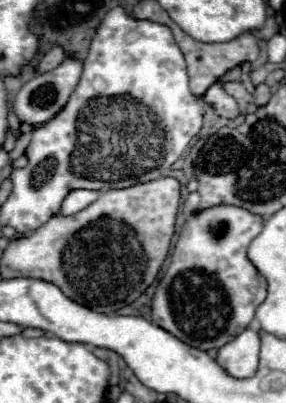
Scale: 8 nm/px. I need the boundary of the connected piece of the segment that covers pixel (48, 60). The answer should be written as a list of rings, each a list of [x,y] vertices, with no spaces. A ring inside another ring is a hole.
[[[52,47],[48,53],[44,53],[44,55],[40,57],[38,67],[36,67],[36,73],[46,73],[46,71],[58,67],[64,57],[66,57],[66,55],[64,55],[64,51],[62,51],[60,47]]]

